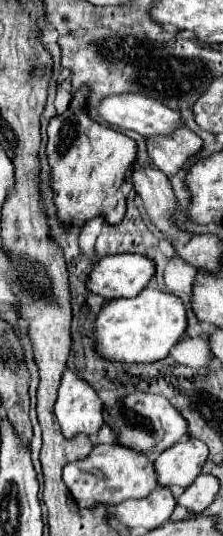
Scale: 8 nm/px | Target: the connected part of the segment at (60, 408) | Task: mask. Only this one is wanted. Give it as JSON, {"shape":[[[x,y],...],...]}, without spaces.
{"shape":[[[67,369],[63,373],[59,399],[55,403],[55,415],[59,419],[63,435],[69,439],[77,433],[95,433],[103,425],[101,411],[103,403],[97,391],[77,373]]]}

